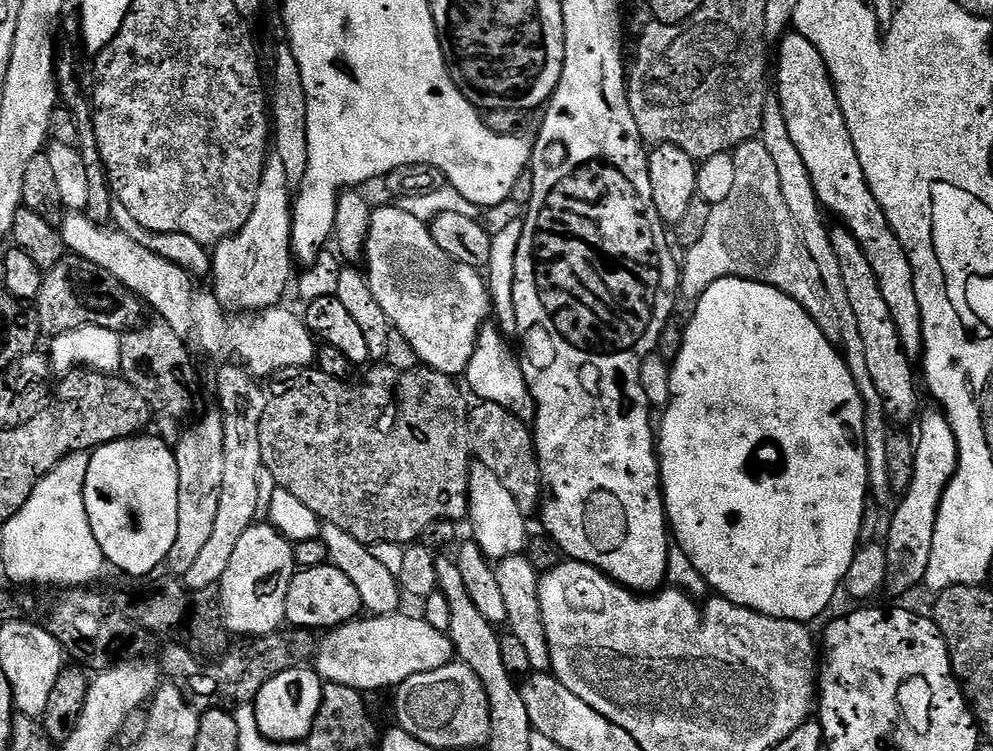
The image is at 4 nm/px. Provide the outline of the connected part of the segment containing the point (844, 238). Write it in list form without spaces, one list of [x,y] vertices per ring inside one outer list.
[[[843,226],[833,227],[831,234],[846,294],[850,298],[854,318],[858,321],[858,334],[862,334],[862,346],[866,350],[866,366],[870,369],[871,381],[882,398],[887,419],[892,422],[897,420],[900,423],[897,425],[908,426],[904,424],[910,423],[912,419],[913,423],[921,411],[916,380],[912,377],[913,361],[902,346],[902,338],[898,338],[898,326],[894,326],[890,306],[886,306],[886,298],[882,298],[882,290],[878,290],[878,278],[874,278],[874,270],[866,254],[862,254],[862,246],[858,246],[854,234],[850,234],[850,230]]]

